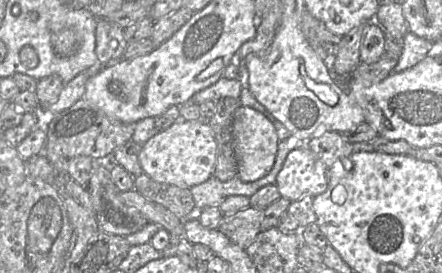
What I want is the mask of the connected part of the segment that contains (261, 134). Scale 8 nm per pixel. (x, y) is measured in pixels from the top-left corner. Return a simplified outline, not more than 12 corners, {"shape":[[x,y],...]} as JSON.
{"shape":[[240,105],[232,137],[237,177],[271,171],[279,140],[264,114]]}

